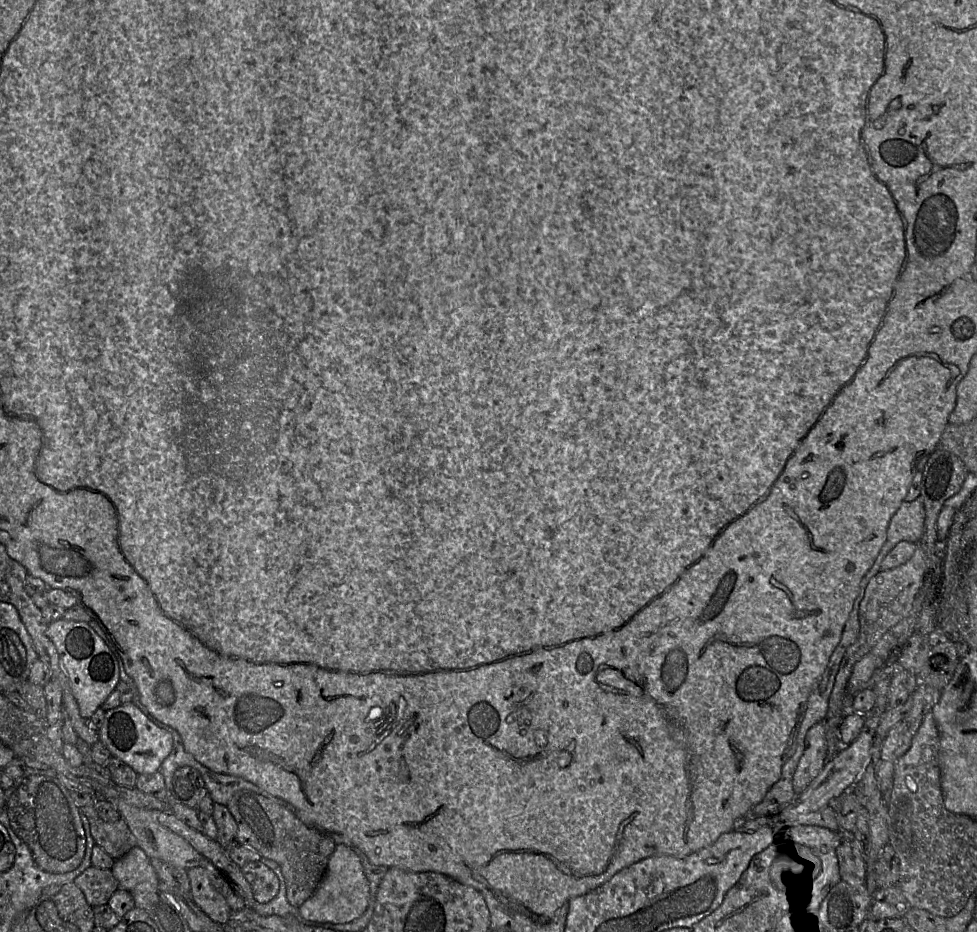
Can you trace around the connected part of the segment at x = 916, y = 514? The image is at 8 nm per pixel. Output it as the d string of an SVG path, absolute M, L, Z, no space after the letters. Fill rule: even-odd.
M922 497L900 505L891 518L887 529L887 538L883 544L873 566L869 569L860 583L857 598L863 599L865 588L873 576L880 572L880 567L885 556L901 541L918 543L924 533L925 508Z

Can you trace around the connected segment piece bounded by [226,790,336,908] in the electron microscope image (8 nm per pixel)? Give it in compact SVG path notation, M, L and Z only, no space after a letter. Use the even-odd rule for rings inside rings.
M250 790L236 792L226 805L237 824L236 842L275 861L286 884L288 902L299 908L310 898L325 875L336 843L328 833L305 824L292 811Z

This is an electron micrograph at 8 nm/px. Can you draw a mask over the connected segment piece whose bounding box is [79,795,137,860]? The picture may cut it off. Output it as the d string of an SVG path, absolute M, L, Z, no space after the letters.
M98 795L93 796L89 804L79 809L89 820L90 831L95 844L114 860L120 859L137 846L136 838L123 818L115 822L106 822L97 816L94 805L98 799L103 798Z

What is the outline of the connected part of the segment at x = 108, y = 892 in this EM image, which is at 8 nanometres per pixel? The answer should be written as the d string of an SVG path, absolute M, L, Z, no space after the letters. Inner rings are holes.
M93 865L83 871L75 880L75 885L84 893L92 907L105 905L119 889L111 870L100 869Z

